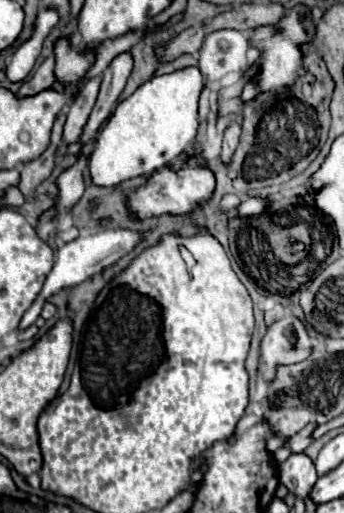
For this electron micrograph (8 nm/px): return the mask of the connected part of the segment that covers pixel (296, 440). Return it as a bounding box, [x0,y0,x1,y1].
[290,424,316,452]

